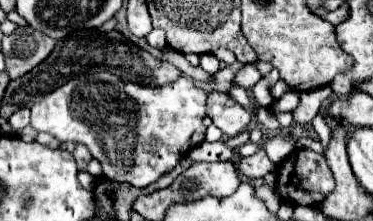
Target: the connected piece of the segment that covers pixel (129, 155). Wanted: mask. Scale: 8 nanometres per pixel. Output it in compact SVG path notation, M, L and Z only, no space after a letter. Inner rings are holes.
M94 72L90 76L80 76L80 78L74 78L74 80L68 80L64 86L48 92L40 102L36 102L32 106L32 126L38 130L38 132L48 132L52 136L56 136L60 142L80 142L84 144L90 154L102 164L102 178L110 180L110 182L128 182L136 188L146 188L148 184L156 182L162 174L174 170L174 166L186 156L188 150L192 150L194 146L198 146L200 142L204 142L206 138L206 126L204 126L204 116L206 116L206 92L198 86L194 86L194 82L186 76L182 76L182 80L174 82L174 84L166 84L166 86L160 86L160 88L146 88L146 86L138 86L134 82L124 82L124 80L118 80L118 76L110 74L110 72Z

